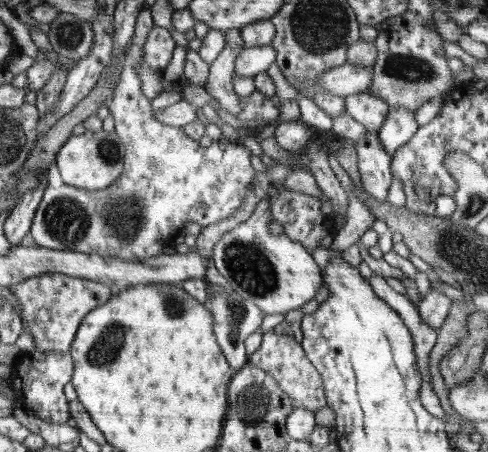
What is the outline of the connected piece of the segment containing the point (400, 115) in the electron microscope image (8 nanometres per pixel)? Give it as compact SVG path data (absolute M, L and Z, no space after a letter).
M398 105L398 108L391 108L384 125L379 129L378 139L391 157L396 149L406 144L420 128L416 122L416 110L408 110Z

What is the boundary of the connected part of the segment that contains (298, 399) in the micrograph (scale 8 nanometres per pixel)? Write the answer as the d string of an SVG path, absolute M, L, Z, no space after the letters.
M286 321L263 334L260 348L249 355L247 362L268 372L274 380L277 380L282 392L290 397L294 409L303 408L313 412L327 405L320 373L306 356L302 345L294 338Z

